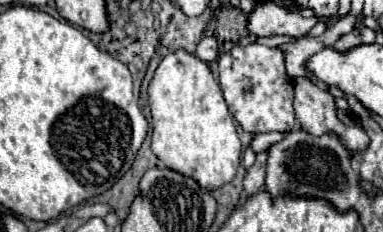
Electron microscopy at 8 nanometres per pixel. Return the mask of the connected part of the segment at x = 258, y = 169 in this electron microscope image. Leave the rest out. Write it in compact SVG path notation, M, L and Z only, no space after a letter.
M267 152L257 154L255 164L251 166L251 170L247 172L247 176L243 180L245 196L255 196L257 192L263 190L263 186L265 186L265 162L267 162Z

